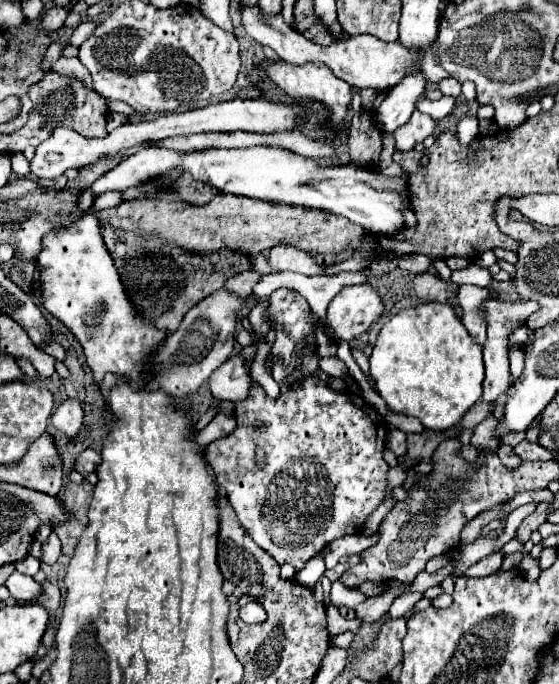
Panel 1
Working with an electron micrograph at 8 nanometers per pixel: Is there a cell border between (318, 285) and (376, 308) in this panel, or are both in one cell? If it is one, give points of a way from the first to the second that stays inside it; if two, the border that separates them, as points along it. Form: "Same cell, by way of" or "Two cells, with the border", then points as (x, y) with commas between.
Two cells, with the border (330, 334), (327, 325), (327, 312), (333, 298), (345, 286), (362, 284), (370, 280)

